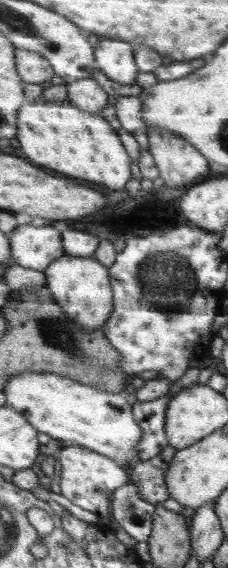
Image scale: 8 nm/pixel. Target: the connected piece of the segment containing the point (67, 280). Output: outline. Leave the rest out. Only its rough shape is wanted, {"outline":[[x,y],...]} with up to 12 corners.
{"outline":[[66,253],[45,272],[87,331],[116,310],[112,271]]}

